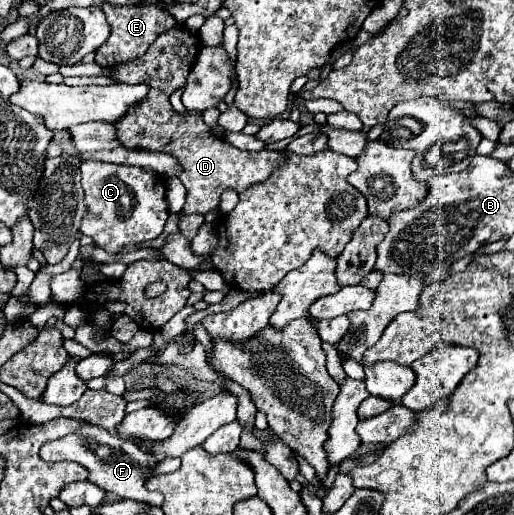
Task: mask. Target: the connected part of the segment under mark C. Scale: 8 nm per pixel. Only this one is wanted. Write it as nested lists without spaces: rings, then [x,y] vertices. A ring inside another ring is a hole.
[[[86,160],[80,166],[82,170],[82,188],[84,188],[84,202],[86,202],[86,216],[82,220],[80,232],[90,236],[100,248],[110,254],[120,252],[128,244],[142,244],[162,234],[162,228],[168,218],[166,206],[166,182],[156,172],[146,172],[140,166],[126,166],[126,164],[108,164],[108,162],[94,162]]]

